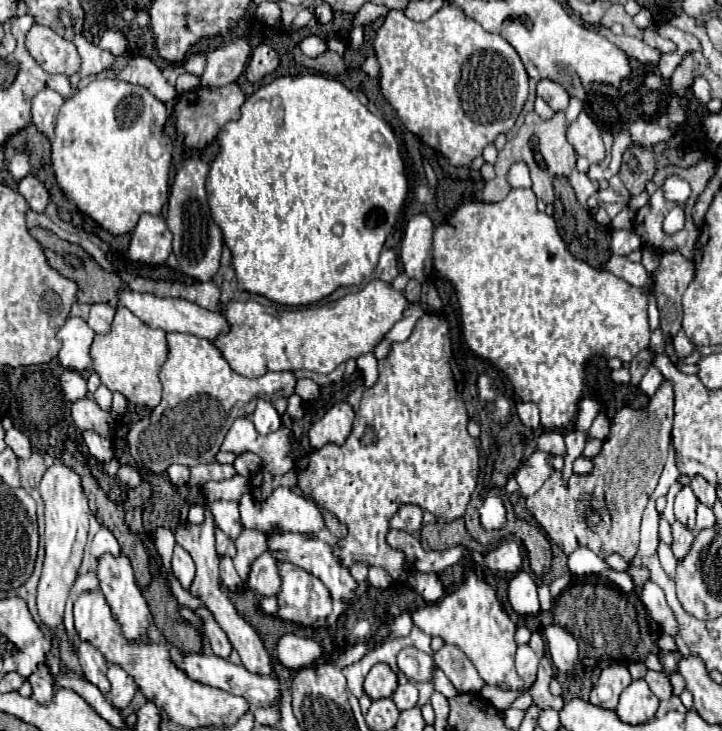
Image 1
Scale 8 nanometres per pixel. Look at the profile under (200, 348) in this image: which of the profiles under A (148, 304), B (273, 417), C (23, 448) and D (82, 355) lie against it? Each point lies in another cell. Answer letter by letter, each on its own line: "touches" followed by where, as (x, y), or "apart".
A: touches (191, 334)
B: touches (256, 404)
C: apart
D: apart

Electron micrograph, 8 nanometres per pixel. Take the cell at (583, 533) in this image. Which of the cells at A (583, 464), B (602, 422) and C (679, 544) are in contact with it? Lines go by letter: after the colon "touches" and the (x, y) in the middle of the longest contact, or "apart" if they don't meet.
A: touches (586, 474)
B: touches (608, 433)
C: apart

